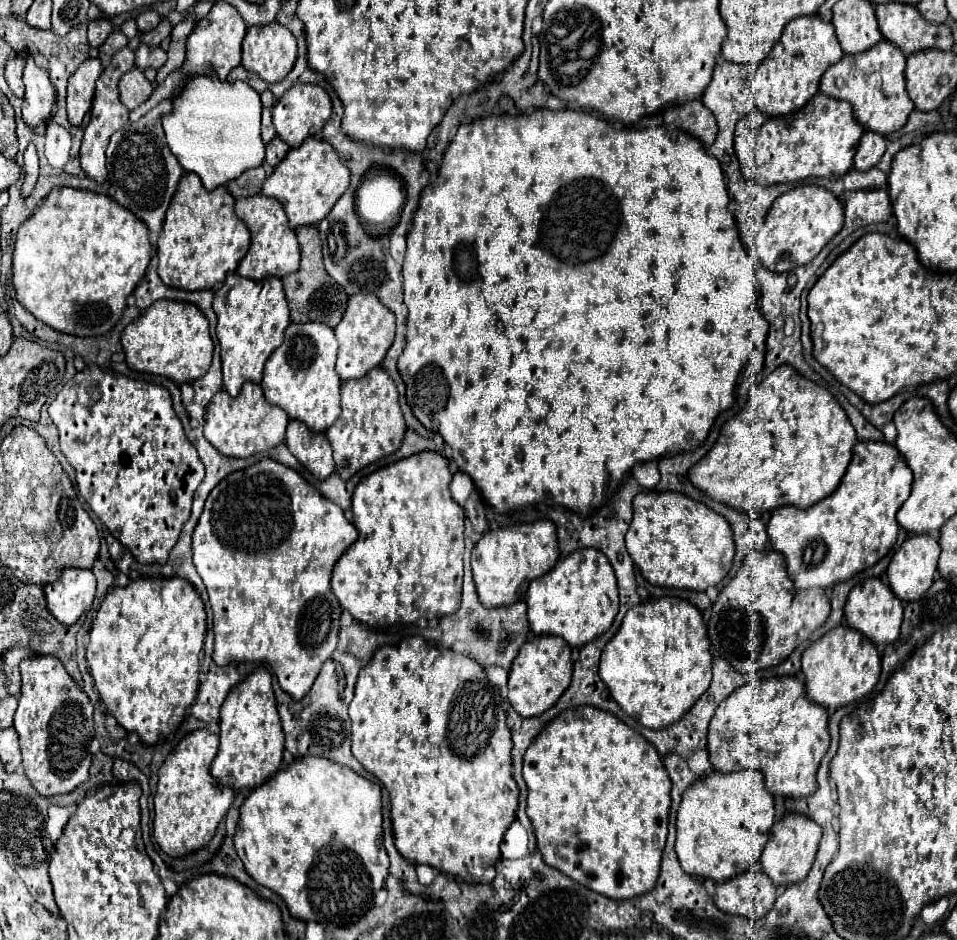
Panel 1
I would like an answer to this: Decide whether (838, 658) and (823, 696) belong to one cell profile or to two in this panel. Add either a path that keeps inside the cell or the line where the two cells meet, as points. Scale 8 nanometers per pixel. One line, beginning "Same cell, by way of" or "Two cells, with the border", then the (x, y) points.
Same cell, by way of (830, 677)

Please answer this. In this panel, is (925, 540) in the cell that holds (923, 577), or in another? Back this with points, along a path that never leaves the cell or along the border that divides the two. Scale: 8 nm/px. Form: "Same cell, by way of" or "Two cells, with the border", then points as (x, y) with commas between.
Same cell, by way of (928, 566)

